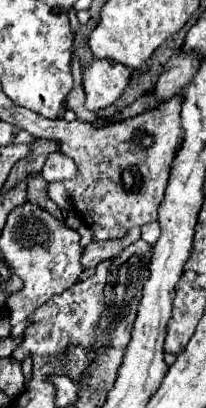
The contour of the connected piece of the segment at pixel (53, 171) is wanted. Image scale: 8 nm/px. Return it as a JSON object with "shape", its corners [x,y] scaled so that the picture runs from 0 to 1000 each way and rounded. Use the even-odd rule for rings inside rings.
{"shape":[[[272,370],[243,375],[214,414],[204,414],[204,434],[252,449],[252,444],[301,444],[301,439],[369,439],[379,434],[379,414],[359,404],[359,395],[340,385],[320,385],[311,375]]]}

